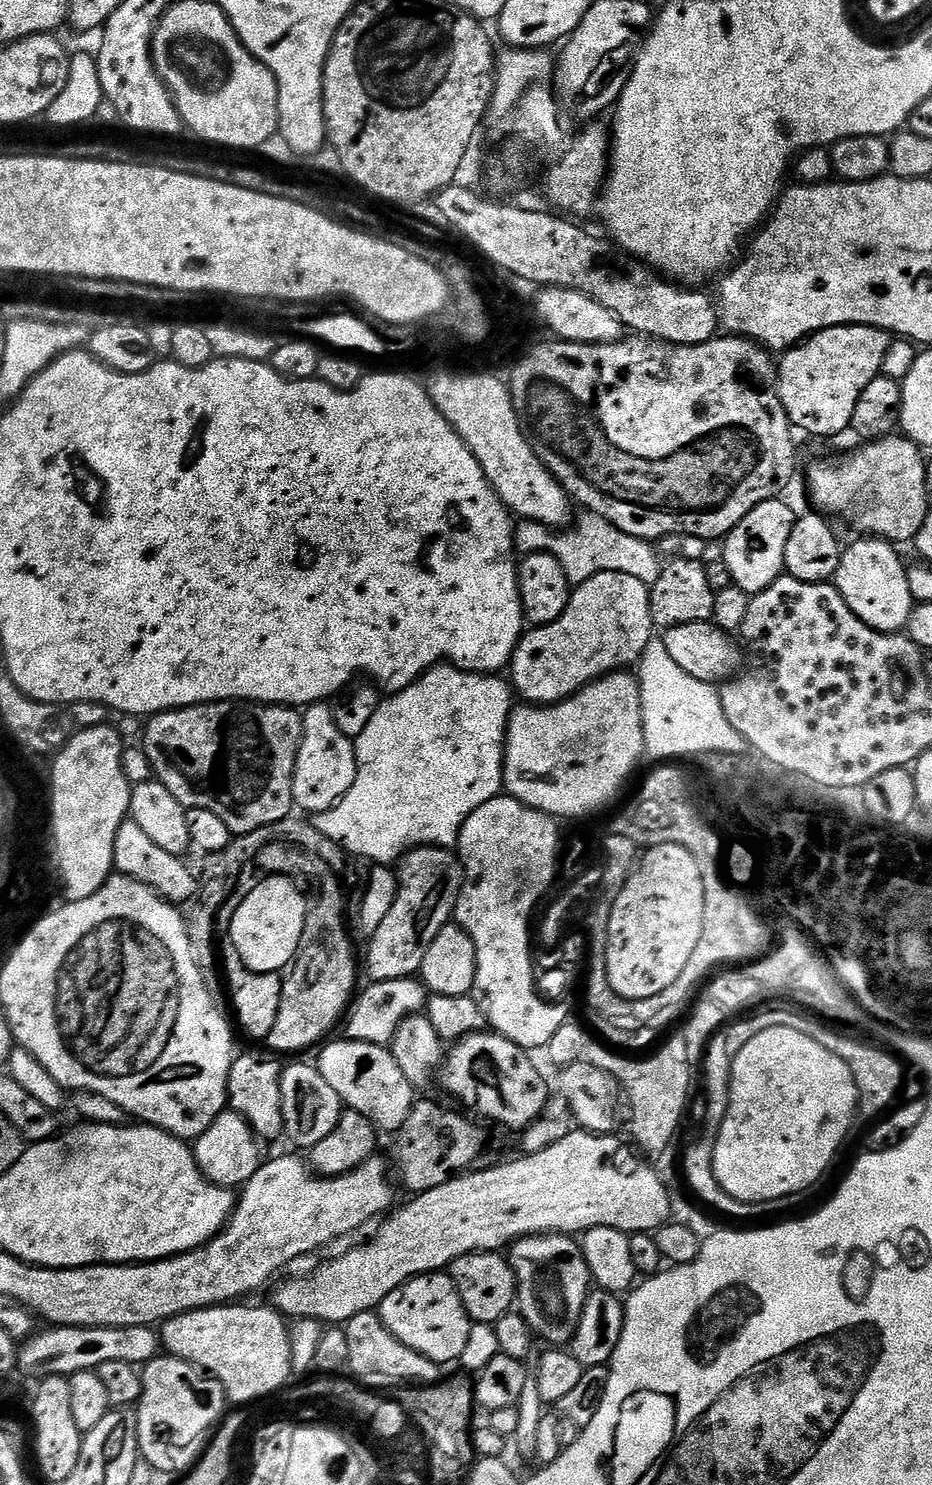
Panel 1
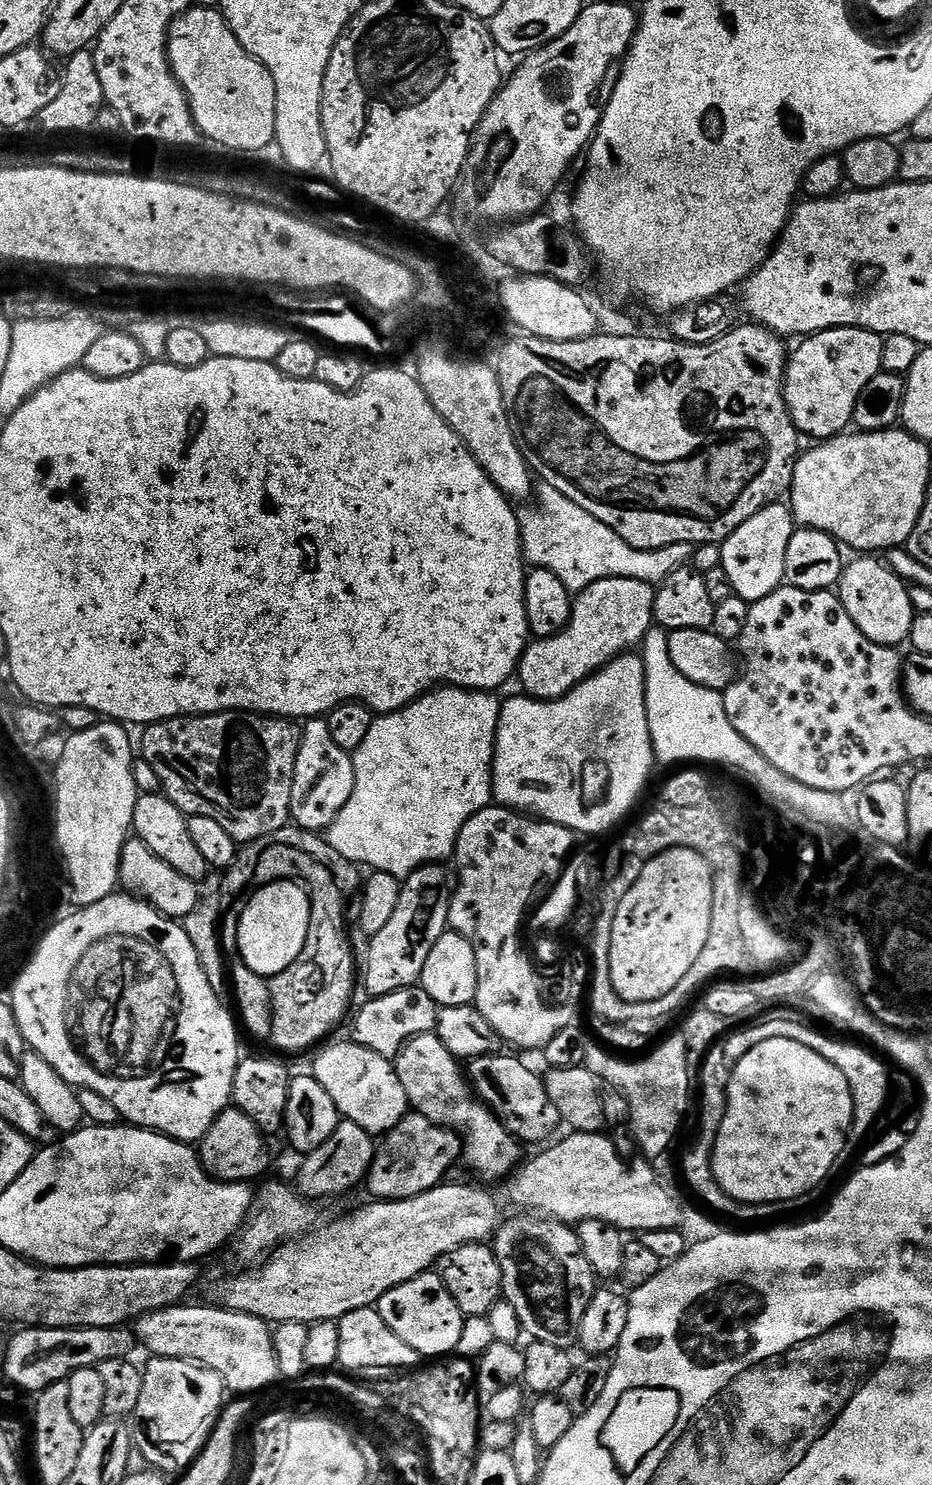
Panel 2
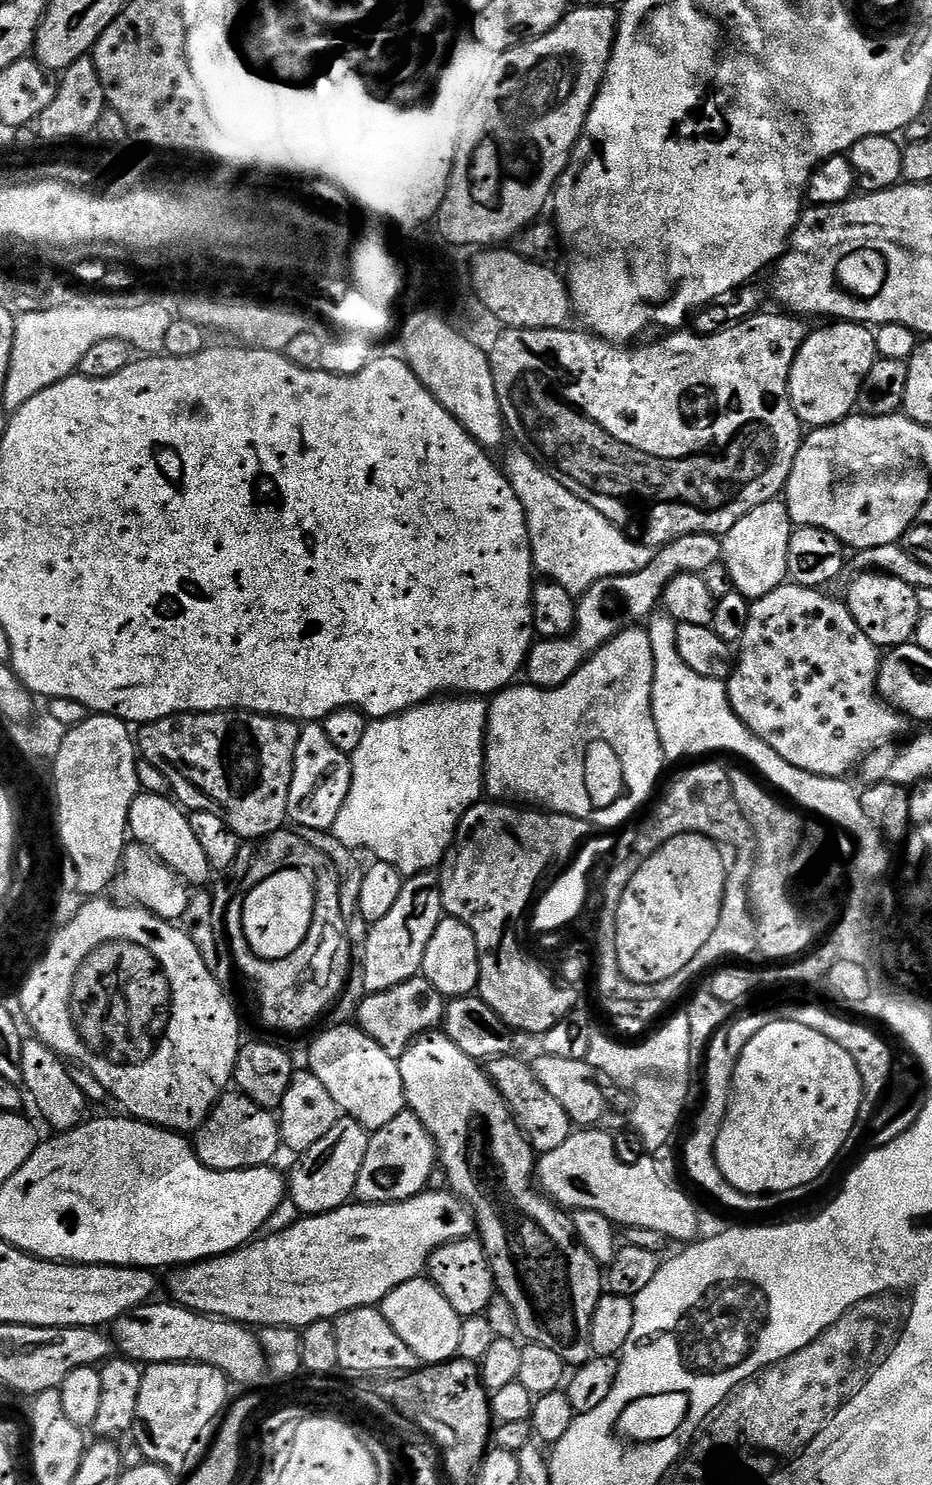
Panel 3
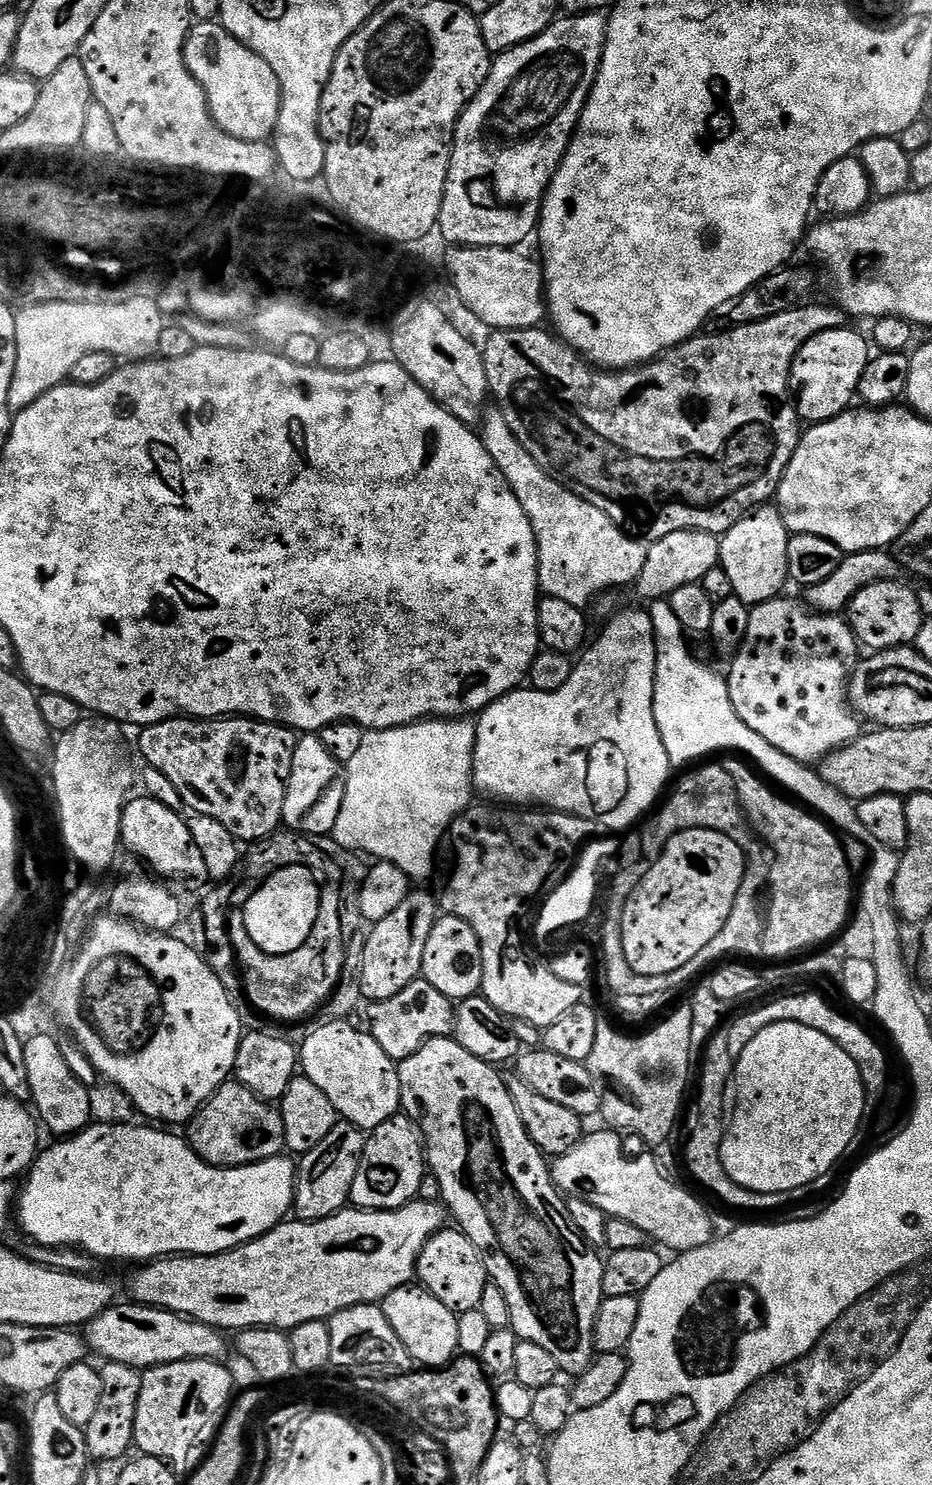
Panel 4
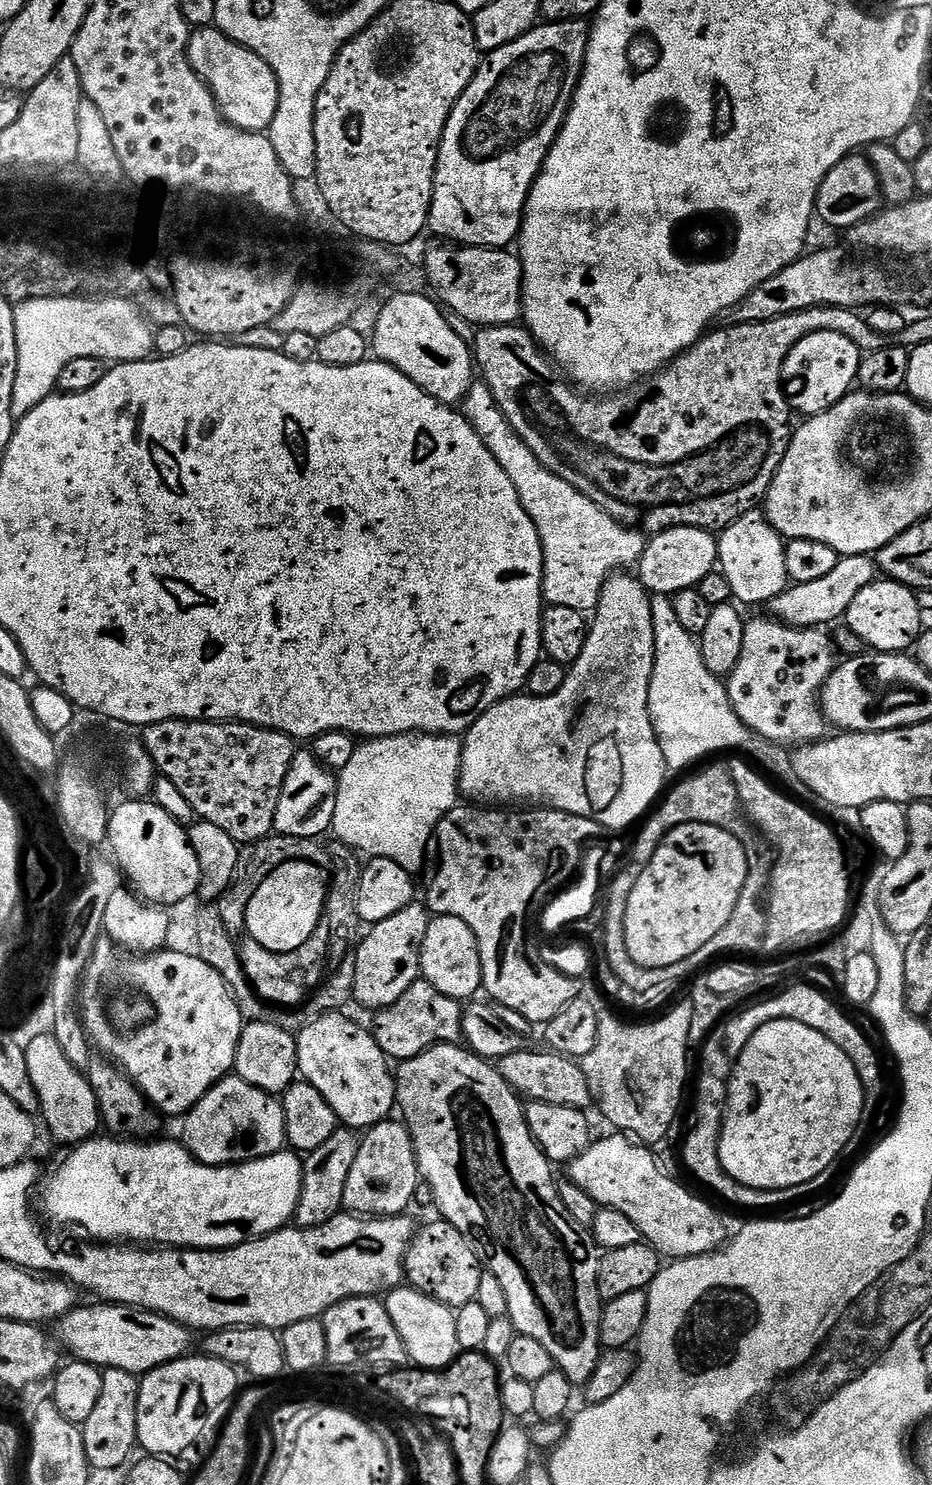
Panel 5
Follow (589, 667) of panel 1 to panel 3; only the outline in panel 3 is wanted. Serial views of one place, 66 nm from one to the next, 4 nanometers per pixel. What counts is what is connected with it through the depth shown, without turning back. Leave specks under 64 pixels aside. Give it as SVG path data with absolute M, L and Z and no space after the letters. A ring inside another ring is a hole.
M694 534L672 540L653 555L650 566L629 576L611 576L594 582L590 590L579 597L576 605L576 626L572 635L559 640L541 639L533 643L526 661L527 683L534 688L557 688L568 681L585 660L598 651L610 638L623 628L633 627L634 622L644 622L657 611L666 586L683 572L704 572L706 566L721 563L722 544L719 539L706 534Z

